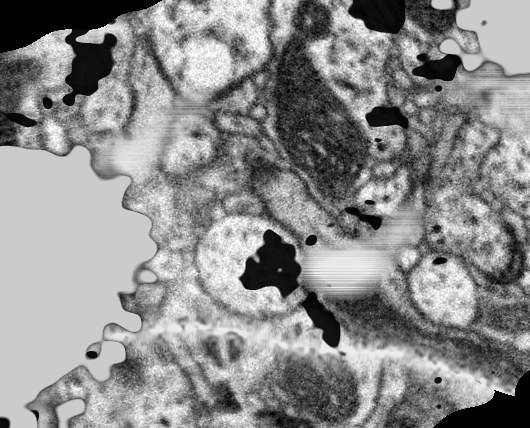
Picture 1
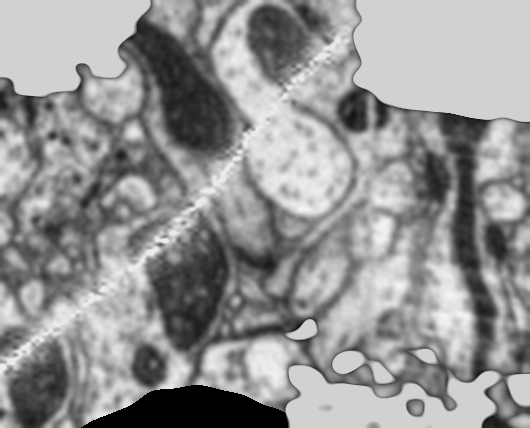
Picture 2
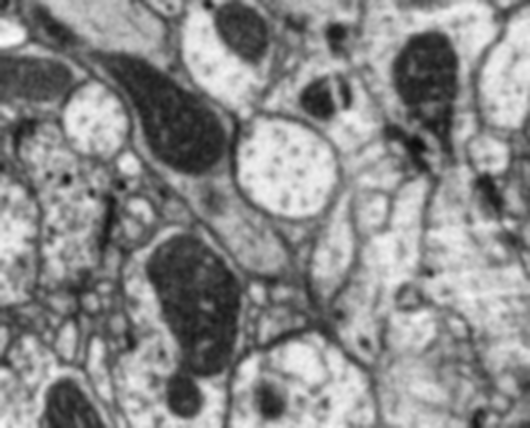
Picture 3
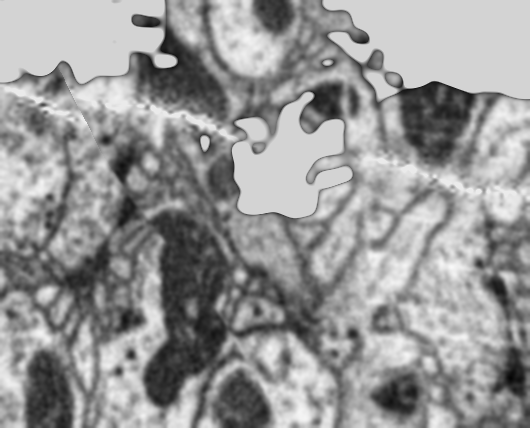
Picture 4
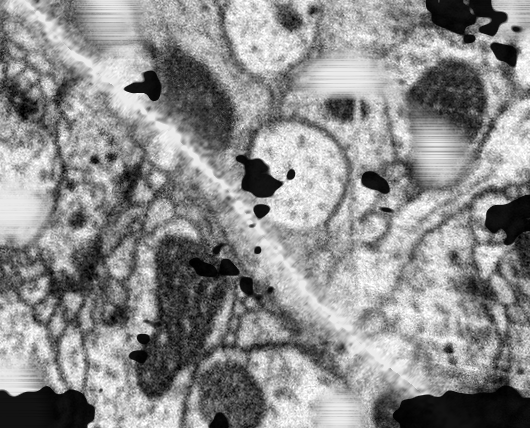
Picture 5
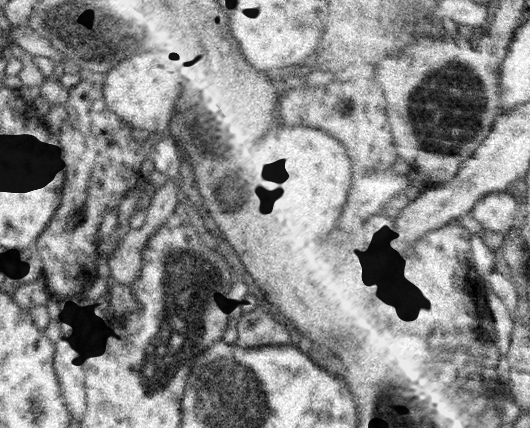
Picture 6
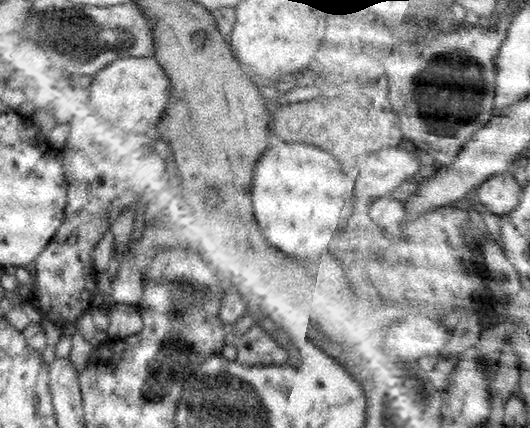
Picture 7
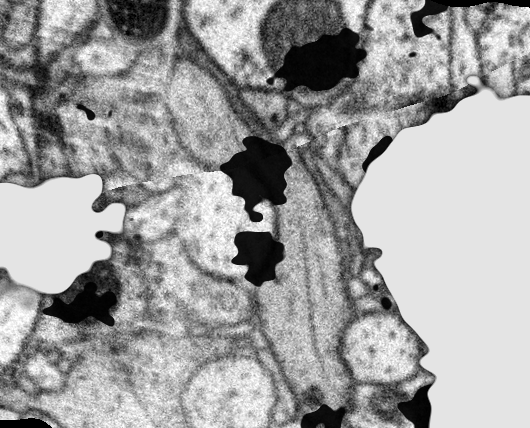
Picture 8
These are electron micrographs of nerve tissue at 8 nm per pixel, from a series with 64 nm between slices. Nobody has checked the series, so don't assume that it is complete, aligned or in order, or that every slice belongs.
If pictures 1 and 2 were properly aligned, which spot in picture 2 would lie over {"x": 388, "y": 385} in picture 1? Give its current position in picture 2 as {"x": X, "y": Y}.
{"x": 213, "y": 21}

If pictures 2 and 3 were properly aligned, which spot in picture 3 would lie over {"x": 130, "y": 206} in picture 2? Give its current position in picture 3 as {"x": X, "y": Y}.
{"x": 138, "y": 230}

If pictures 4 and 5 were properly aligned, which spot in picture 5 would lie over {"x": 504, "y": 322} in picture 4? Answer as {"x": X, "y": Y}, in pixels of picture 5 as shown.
{"x": 493, "y": 325}

